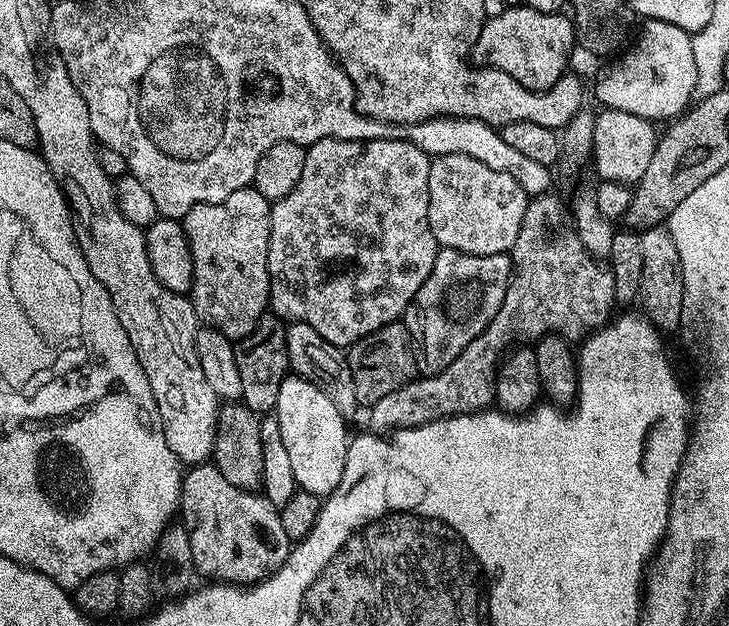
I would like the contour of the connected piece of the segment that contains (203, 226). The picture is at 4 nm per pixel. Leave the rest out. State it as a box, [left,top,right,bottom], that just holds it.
[183,186,272,342]

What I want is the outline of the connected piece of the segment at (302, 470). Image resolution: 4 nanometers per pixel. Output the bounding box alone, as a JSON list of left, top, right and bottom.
[274,374,350,497]

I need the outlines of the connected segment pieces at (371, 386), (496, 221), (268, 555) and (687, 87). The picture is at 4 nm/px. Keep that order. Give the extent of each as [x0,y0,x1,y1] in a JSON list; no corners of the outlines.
[[347,322,418,406],[427,154,530,256],[179,462,290,586],[594,18,697,122]]

